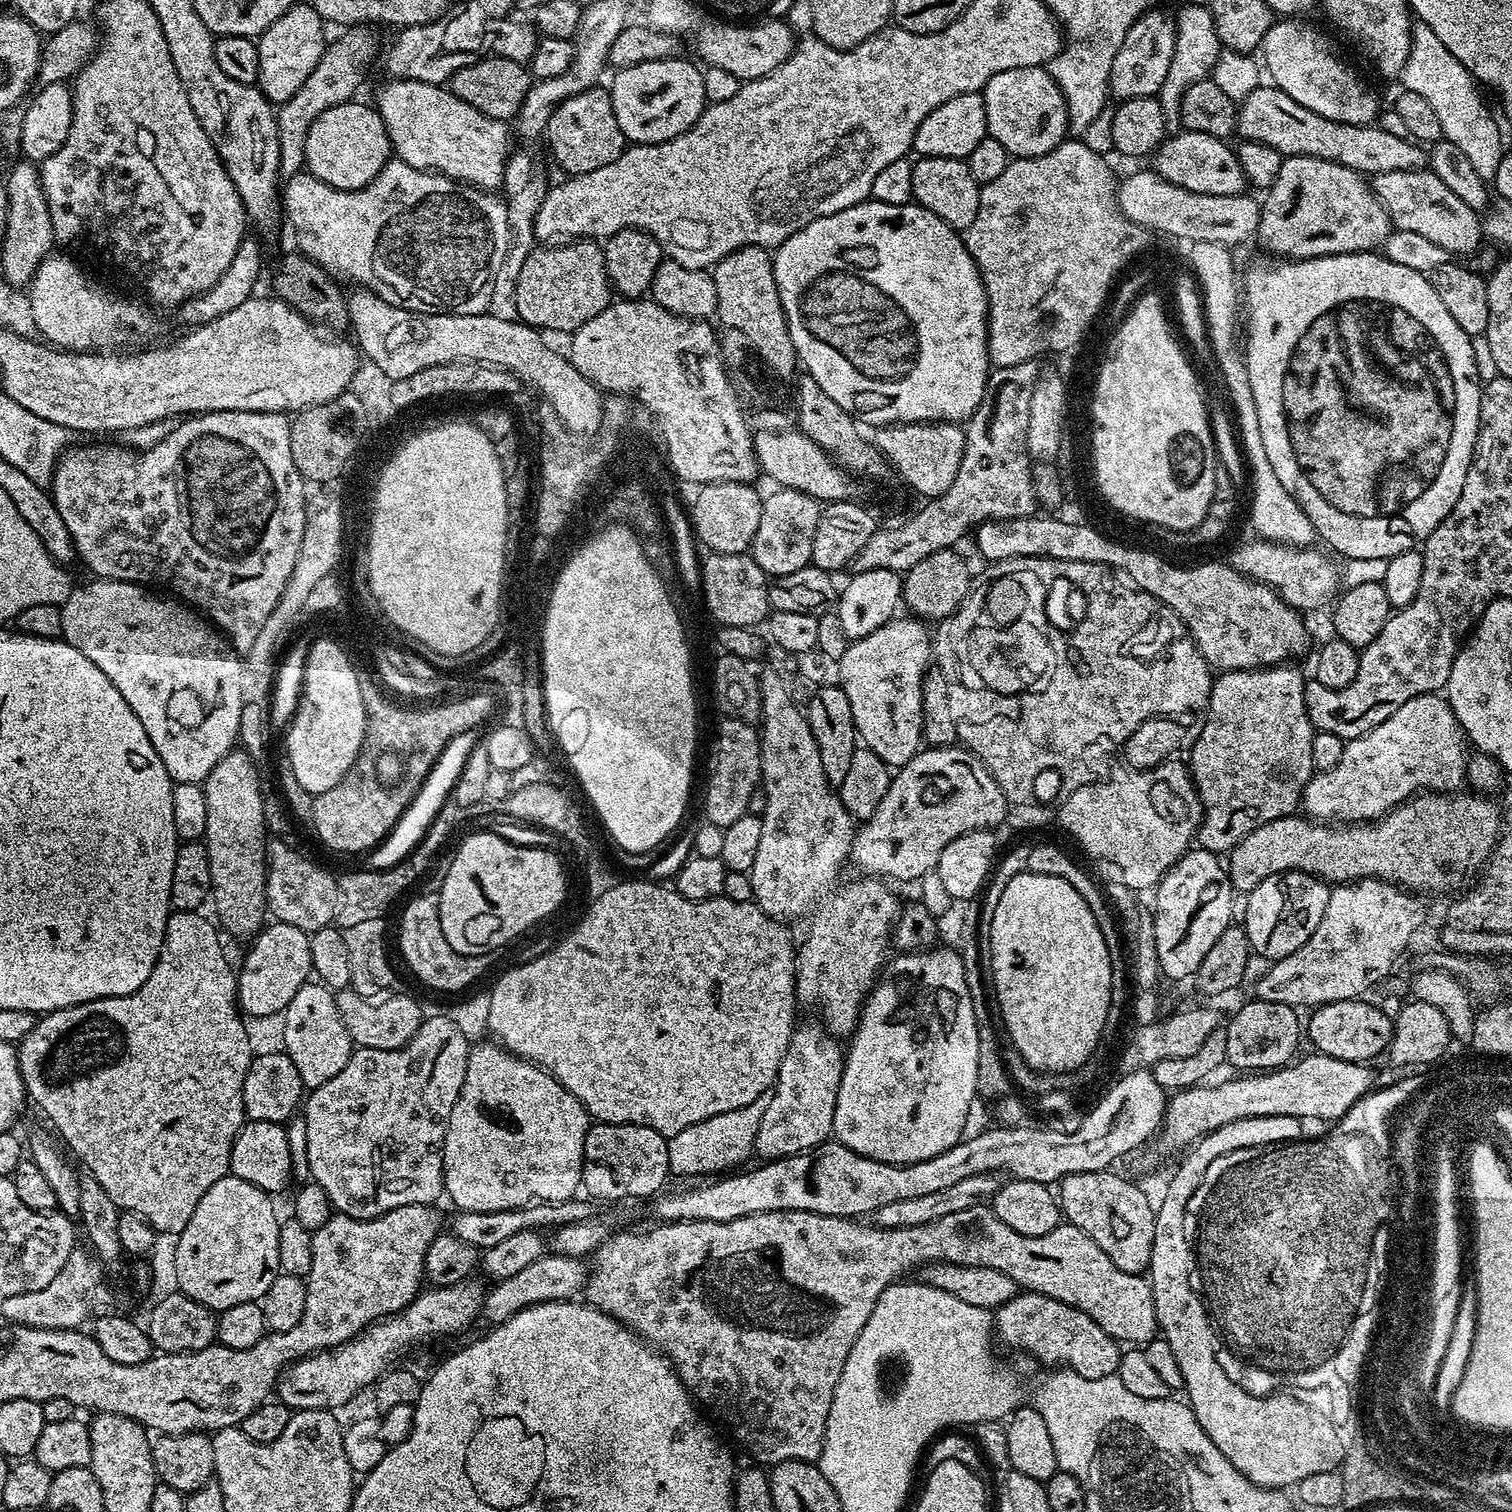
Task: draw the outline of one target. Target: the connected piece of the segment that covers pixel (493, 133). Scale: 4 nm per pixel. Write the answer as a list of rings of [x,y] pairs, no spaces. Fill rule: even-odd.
[[[392,78],[376,96],[374,107],[386,126],[393,153],[423,172],[438,172],[481,190],[499,189],[504,163],[510,155],[509,125],[474,110],[474,106],[462,102],[447,87],[439,88],[424,80]]]

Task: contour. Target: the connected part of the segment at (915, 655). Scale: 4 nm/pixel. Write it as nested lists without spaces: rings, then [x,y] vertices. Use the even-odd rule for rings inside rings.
[[[893,617],[878,630],[860,640],[851,641],[836,664],[838,683],[850,699],[851,716],[854,718],[856,733],[861,743],[877,753],[890,768],[905,765],[921,749],[924,723],[921,682],[932,660],[932,640],[929,630],[927,632],[925,628],[927,625],[915,617],[905,617]]]

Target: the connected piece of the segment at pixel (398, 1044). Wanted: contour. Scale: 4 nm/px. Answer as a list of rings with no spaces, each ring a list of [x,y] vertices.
[[[352,987],[341,988],[335,993],[338,1014],[342,1018],[342,1026],[346,1026],[346,1034],[350,1034],[356,1048],[370,1050],[398,1050],[414,1038],[420,1024],[426,1018],[426,1012],[412,996],[392,994],[373,1002],[369,997],[359,996]]]

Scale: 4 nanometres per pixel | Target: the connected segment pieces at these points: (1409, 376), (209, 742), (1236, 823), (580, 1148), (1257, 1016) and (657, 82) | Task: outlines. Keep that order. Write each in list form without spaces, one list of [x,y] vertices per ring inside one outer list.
[[[1351,252],[1345,256],[1319,256],[1313,260],[1298,260],[1295,262],[1272,262],[1269,268],[1260,268],[1256,272],[1256,277],[1248,284],[1248,345],[1243,345],[1245,365],[1248,367],[1250,387],[1254,394],[1254,406],[1257,407],[1259,429],[1261,430],[1262,446],[1266,448],[1266,455],[1270,464],[1274,468],[1274,473],[1278,476],[1278,481],[1282,482],[1298,506],[1302,508],[1310,522],[1316,529],[1316,535],[1320,540],[1324,539],[1330,547],[1336,552],[1341,552],[1342,557],[1348,560],[1380,558],[1382,560],[1391,560],[1392,557],[1411,552],[1421,542],[1427,540],[1428,535],[1450,514],[1454,502],[1458,502],[1458,494],[1462,494],[1462,486],[1466,482],[1468,468],[1472,465],[1474,453],[1476,451],[1476,436],[1480,432],[1480,394],[1482,384],[1480,375],[1476,372],[1476,363],[1474,362],[1474,350],[1472,349],[1472,337],[1450,318],[1446,306],[1442,306],[1442,298],[1437,285],[1432,284],[1425,273],[1418,270],[1409,270],[1407,266],[1398,266],[1398,262],[1390,262],[1383,254],[1370,252]]]
[[[92,578],[89,581],[81,588],[80,585],[73,587],[70,598],[60,605],[62,638],[86,654],[86,658],[90,658],[90,662],[94,662],[94,666],[98,666],[98,670],[118,686],[118,694],[122,694],[130,710],[138,714],[142,730],[146,730],[150,742],[154,742],[154,750],[158,750],[158,758],[162,758],[162,766],[166,766],[173,782],[203,785],[210,770],[214,770],[214,766],[218,766],[218,762],[233,751],[237,743],[244,705],[242,682],[245,661],[231,643],[191,607],[175,599],[163,600],[155,596],[160,594],[131,580]]]
[[[1273,666],[1251,670],[1224,670],[1213,679],[1204,725],[1192,744],[1190,771],[1200,795],[1202,819],[1198,829],[1199,847],[1227,854],[1246,834],[1266,822],[1274,822],[1297,811],[1308,779],[1314,775],[1310,746],[1314,729],[1306,714],[1303,676],[1296,666]]]
[[[499,1043],[471,1045],[466,1066],[466,1078],[462,1082],[462,1090],[458,1094],[458,1102],[454,1102],[454,1110],[448,1119],[448,1127],[444,1130],[444,1192],[457,1205],[459,1211],[506,1211],[511,1208],[525,1208],[528,1204],[547,1202],[553,1204],[559,1200],[571,1200],[577,1195],[584,1175],[584,1143],[590,1127],[590,1117],[584,1108],[584,1103],[570,1090],[566,1090],[549,1072],[508,1051]]]
[[[1252,998],[1250,1000],[1249,1004],[1242,1005],[1241,1008],[1233,1014],[1232,1021],[1229,1022],[1228,1026],[1226,1025],[1226,1031],[1223,1033],[1223,1037],[1226,1040],[1227,1063],[1231,1066],[1233,1064],[1236,1068],[1244,1068],[1240,1070],[1275,1070],[1277,1068],[1285,1067],[1285,1065],[1297,1055],[1296,1047],[1300,1044],[1300,1034],[1302,1038],[1302,1020],[1300,1022],[1299,1018],[1296,1017],[1296,1014],[1298,1014],[1297,1009],[1290,1005],[1280,1004],[1278,1001],[1264,1001],[1257,998]]]
[[[684,59],[642,62],[615,73],[610,83],[612,105],[625,141],[633,145],[661,144],[698,122],[706,107],[704,74]]]

